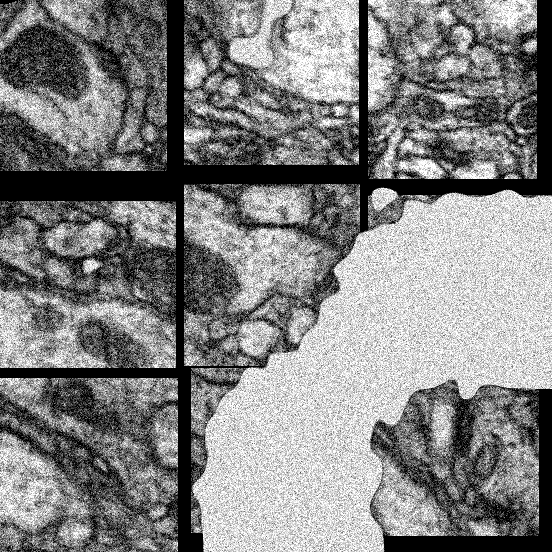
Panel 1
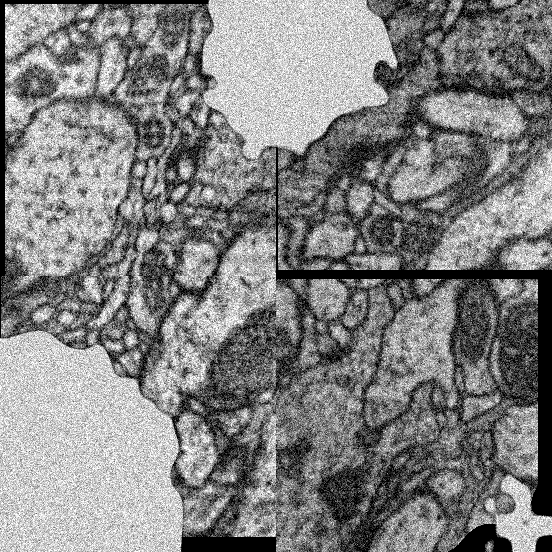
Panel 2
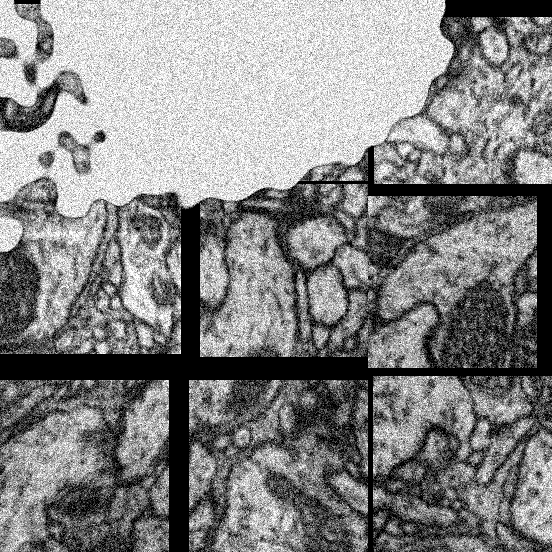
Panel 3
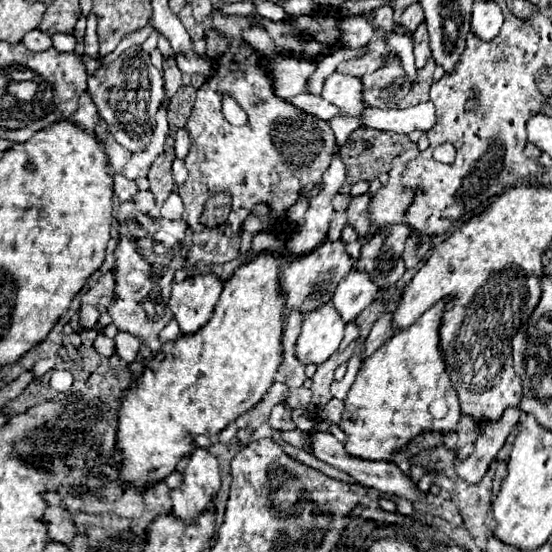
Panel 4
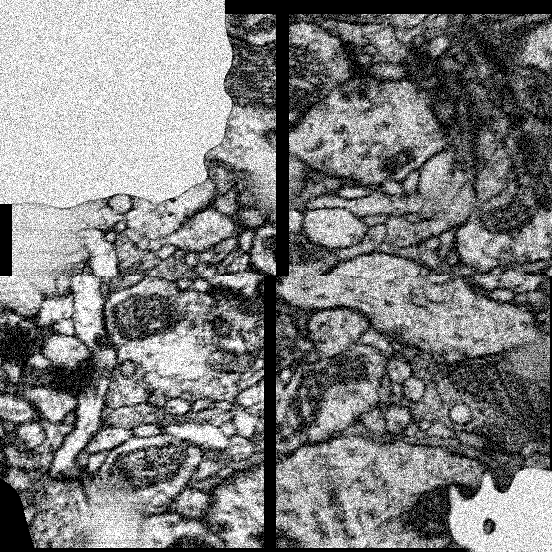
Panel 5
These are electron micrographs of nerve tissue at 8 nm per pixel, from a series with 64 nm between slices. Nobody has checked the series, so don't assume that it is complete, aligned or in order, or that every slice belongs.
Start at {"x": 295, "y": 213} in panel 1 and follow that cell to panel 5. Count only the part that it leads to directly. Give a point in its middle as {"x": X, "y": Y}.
{"x": 330, "y": 329}

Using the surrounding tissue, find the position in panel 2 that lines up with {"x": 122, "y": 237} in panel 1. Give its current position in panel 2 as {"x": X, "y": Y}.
{"x": 196, "y": 403}

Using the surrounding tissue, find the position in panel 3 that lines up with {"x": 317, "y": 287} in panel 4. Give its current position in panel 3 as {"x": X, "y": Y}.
{"x": 313, "y": 259}

